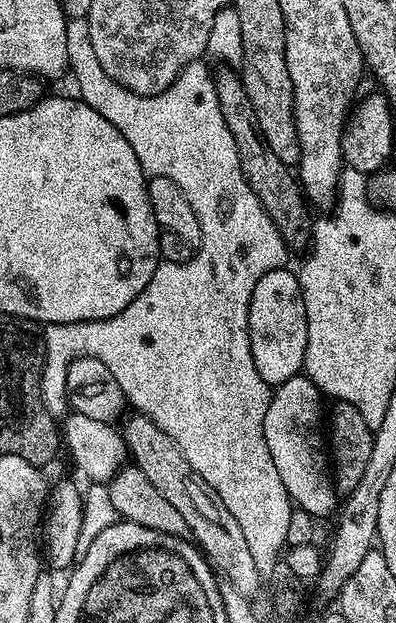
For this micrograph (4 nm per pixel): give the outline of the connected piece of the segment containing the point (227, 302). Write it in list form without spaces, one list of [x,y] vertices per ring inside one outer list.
[[[87,18],[68,19],[66,25],[66,57],[68,58],[68,71],[70,75],[76,78],[76,87],[80,90],[77,91],[79,98],[83,99],[86,105],[90,105],[90,109],[94,109],[94,113],[102,113],[102,117],[106,117],[106,121],[110,121],[110,125],[114,125],[114,129],[118,129],[118,133],[122,133],[122,137],[126,137],[126,141],[130,141],[130,149],[134,149],[134,157],[138,157],[145,176],[170,177],[170,181],[174,181],[174,185],[178,185],[178,189],[182,189],[186,201],[190,201],[194,213],[198,213],[198,225],[202,229],[202,237],[200,238],[200,245],[195,248],[190,262],[165,263],[162,261],[158,264],[154,269],[154,277],[150,281],[150,285],[146,285],[146,289],[142,289],[142,293],[138,293],[138,297],[134,297],[134,301],[130,301],[130,305],[126,305],[126,309],[122,309],[122,313],[98,321],[47,324],[43,328],[44,339],[42,335],[44,368],[40,371],[40,396],[46,405],[46,409],[53,417],[63,416],[69,410],[68,394],[66,393],[68,366],[80,355],[94,357],[98,361],[102,361],[102,365],[106,365],[106,369],[110,369],[114,381],[118,381],[125,400],[131,406],[133,403],[136,406],[133,408],[139,414],[150,417],[150,421],[154,421],[154,425],[158,425],[158,429],[162,429],[162,433],[166,433],[166,437],[170,437],[174,441],[174,445],[178,445],[178,449],[182,449],[182,457],[186,457],[186,461],[190,461],[190,469],[194,469],[194,473],[198,473],[198,477],[202,477],[202,481],[209,483],[218,492],[220,501],[226,505],[226,509],[230,509],[230,513],[234,513],[234,521],[238,521],[238,525],[242,525],[242,533],[246,533],[246,545],[250,545],[250,553],[254,556],[254,565],[258,565],[258,569],[262,573],[268,573],[268,571],[275,569],[276,562],[279,559],[281,562],[282,552],[286,547],[286,529],[290,526],[290,513],[294,510],[294,504],[292,498],[286,493],[286,485],[282,485],[282,477],[278,477],[278,468],[274,466],[274,457],[270,457],[270,449],[266,449],[264,422],[266,421],[266,409],[270,409],[273,388],[268,386],[266,381],[258,375],[257,366],[254,365],[254,357],[251,356],[247,317],[250,313],[251,294],[254,292],[254,285],[257,285],[264,273],[285,266],[284,258],[290,255],[290,248],[287,243],[284,243],[274,225],[274,221],[270,221],[266,209],[262,207],[262,201],[258,201],[258,197],[252,192],[246,177],[242,173],[242,165],[238,157],[238,145],[234,145],[234,137],[230,137],[226,117],[222,117],[222,109],[218,109],[218,93],[216,92],[213,68],[208,68],[204,64],[203,58],[198,58],[190,65],[186,65],[186,69],[182,69],[180,76],[162,93],[139,95],[122,85],[118,85],[118,81],[114,81],[114,77],[110,77],[110,73],[106,73],[102,69],[102,65],[98,65],[98,57],[94,57],[94,45],[90,45],[90,25]]]

